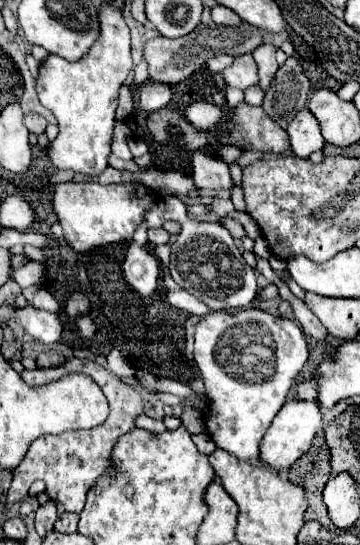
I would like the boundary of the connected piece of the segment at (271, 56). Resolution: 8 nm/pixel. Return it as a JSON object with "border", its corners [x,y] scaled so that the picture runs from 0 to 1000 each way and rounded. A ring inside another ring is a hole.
{"border":[[[747,81],[719,84],[703,95],[703,106],[708,106],[714,121],[719,121],[719,154],[714,158],[725,165],[742,165],[758,139],[764,139],[764,132],[769,132],[769,125],[775,125],[775,117],[764,110],[764,84],[747,84]]]}

